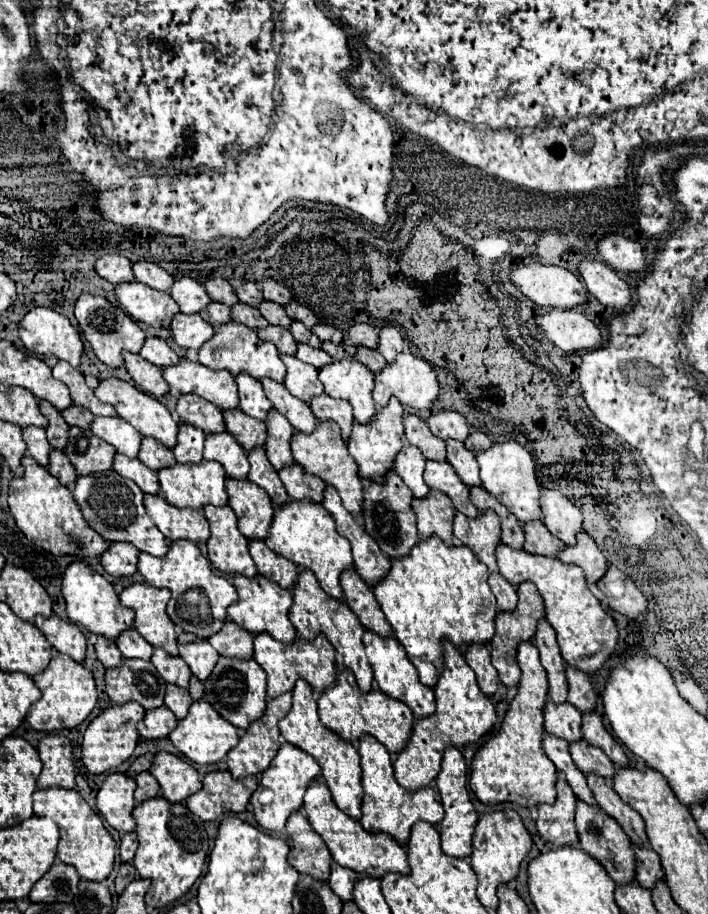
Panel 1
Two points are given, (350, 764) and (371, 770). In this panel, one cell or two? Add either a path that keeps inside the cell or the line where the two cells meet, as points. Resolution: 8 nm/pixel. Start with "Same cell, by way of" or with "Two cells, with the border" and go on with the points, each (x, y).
Two cells, with the border (357, 746), (357, 751), (359, 752), (361, 758), (362, 786), (364, 789), (364, 799), (362, 802), (362, 817), (359, 821)

